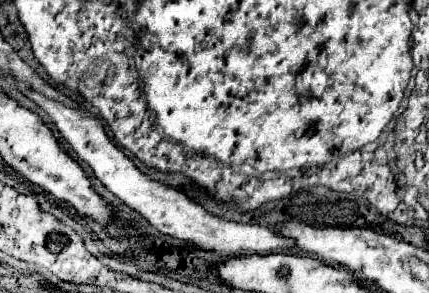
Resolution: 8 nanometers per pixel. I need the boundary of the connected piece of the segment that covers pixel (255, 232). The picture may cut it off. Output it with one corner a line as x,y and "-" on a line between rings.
19,84
19,90
31,98
35,104
39,104
49,116
51,120
57,124
57,130
61,132
61,136
71,144
71,148
75,150
75,154
87,162
91,166
91,170
95,172
95,176
101,180
101,184
113,192
117,198
121,198
129,208
137,210
141,216
145,216
157,230
161,230
163,234
175,236
179,240
185,240
197,248
203,250
215,250
221,256
237,256
237,254
269,254
273,250
287,250
291,248
293,240
287,240
283,236
273,234
267,226
259,226
259,224
243,224
243,222
233,222
233,220
223,220
219,216
209,214
203,206
199,206
197,202
193,202
191,198
187,198
183,192
169,188
161,182
155,182
151,178
147,178
105,134
101,122
89,112
89,110
73,110
67,108
61,102
43,98
37,92
31,92
27,88
27,84

